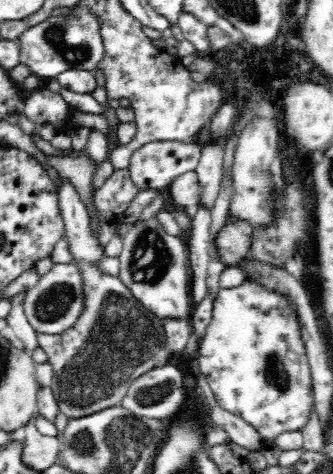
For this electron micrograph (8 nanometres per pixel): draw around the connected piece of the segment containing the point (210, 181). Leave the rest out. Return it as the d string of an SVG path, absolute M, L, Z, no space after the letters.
M212 142L203 148L201 159L195 171L201 187L197 208L211 214L219 198L223 178L223 156L225 149L222 142Z

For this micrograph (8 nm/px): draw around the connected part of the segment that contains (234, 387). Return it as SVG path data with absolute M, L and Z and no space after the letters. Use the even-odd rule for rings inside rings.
M246 280L237 287L220 288L215 294L213 309L212 321L204 336L195 343L199 347L196 371L206 376L206 382L214 394L214 403L255 426L265 441L284 431L299 430L306 423L314 400L310 393L312 384L306 349L300 342L300 331L288 301L258 283Z

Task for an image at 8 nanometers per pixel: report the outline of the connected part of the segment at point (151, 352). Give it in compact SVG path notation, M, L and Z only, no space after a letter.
M64 180L59 194L59 209L61 210L66 244L71 255L71 263L76 265L82 276L82 290L84 293L84 308L78 316L74 327L68 328L58 335L37 334L38 345L41 346L52 365L51 387L56 397L59 411L69 418L82 418L98 410L116 406L123 401L130 380L138 378L143 372L148 372L154 366L164 366L169 360L171 352L166 346L164 320L158 318L146 307L138 302L121 279L102 267L102 260L106 258L106 246L99 240L97 226L92 214L81 202L75 189Z

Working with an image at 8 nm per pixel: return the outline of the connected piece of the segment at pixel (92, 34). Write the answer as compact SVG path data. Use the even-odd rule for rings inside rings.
M78 9L73 15L50 15L46 20L32 24L15 39L18 43L18 63L26 66L30 74L50 79L65 70L89 70L102 58L102 37L98 33L98 21L86 9Z

